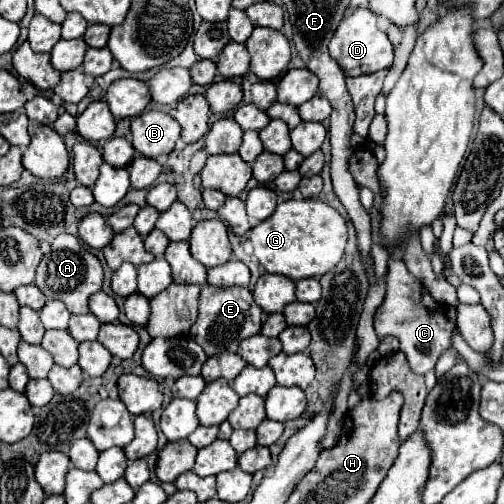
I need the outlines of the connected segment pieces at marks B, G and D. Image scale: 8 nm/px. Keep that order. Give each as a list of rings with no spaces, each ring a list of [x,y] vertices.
[[[144,112],[136,116],[130,124],[132,146],[136,152],[148,158],[158,158],[174,150],[176,140],[180,138],[180,124],[166,112]]]
[[[312,198],[286,200],[278,204],[276,212],[268,220],[262,220],[250,230],[254,256],[266,268],[266,272],[288,276],[294,282],[330,272],[330,268],[334,268],[344,254],[346,238],[346,220],[332,206]]]
[[[360,8],[340,22],[330,42],[330,56],[342,66],[346,76],[362,76],[388,68],[394,58],[394,46],[388,40],[388,36],[378,28],[376,14],[370,8]]]

